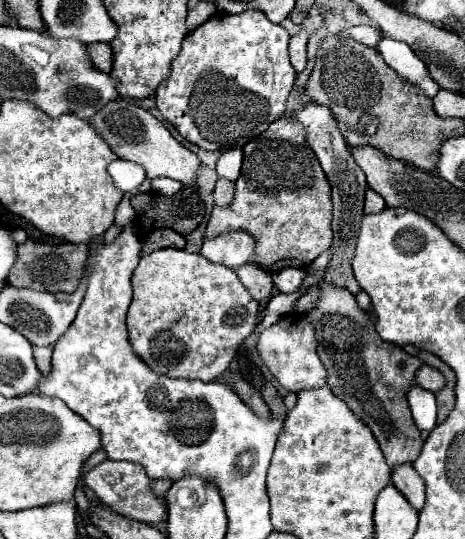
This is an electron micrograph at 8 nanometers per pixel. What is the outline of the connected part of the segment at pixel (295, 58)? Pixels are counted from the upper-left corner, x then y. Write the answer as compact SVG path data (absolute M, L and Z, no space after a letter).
M302 28L298 34L290 38L290 62L298 74L306 68L306 44L308 44L310 34L312 30Z

